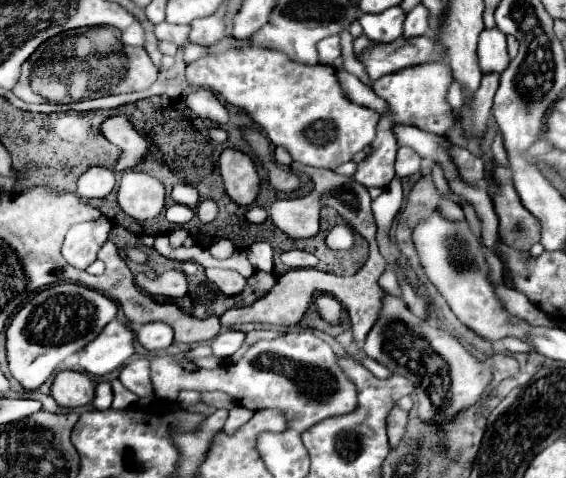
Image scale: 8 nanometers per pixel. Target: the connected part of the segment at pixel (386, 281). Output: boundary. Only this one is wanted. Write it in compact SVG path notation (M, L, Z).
M385 269L385 271L383 271L383 275L381 275L381 279L379 279L379 285L381 285L381 289L385 289L385 291L389 291L389 293L393 293L393 295L401 295L397 277L395 277L395 273L393 273L391 269Z

